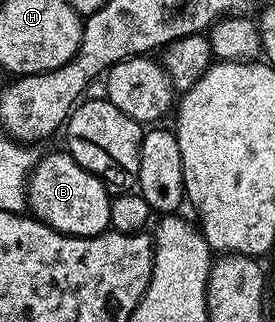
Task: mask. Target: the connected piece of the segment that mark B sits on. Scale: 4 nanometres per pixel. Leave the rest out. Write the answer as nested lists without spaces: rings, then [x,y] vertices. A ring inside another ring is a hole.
[[[59,148],[55,154],[46,154],[37,159],[26,184],[26,204],[29,213],[39,222],[48,224],[61,234],[71,234],[74,238],[87,238],[103,234],[110,229],[111,191],[106,189],[92,172],[88,172],[65,149]]]

